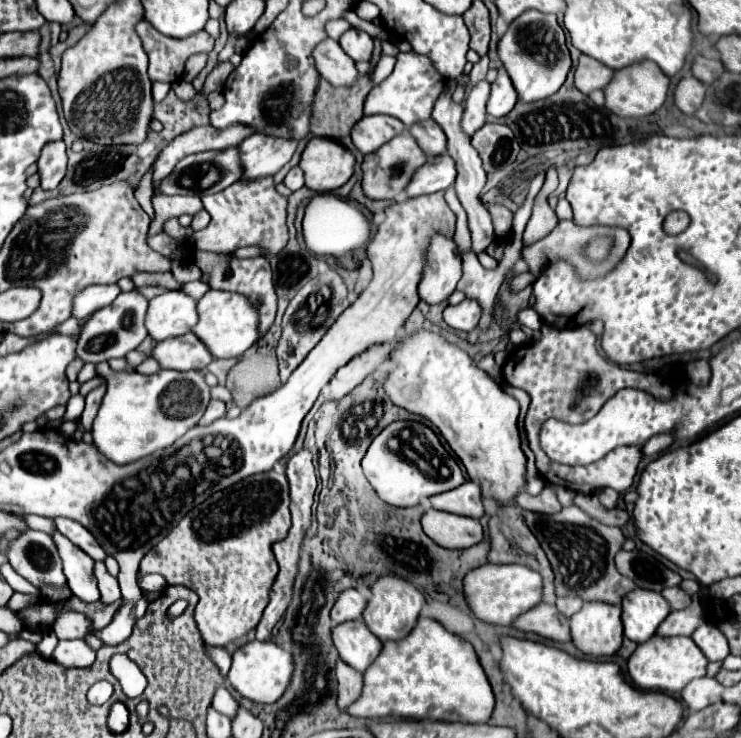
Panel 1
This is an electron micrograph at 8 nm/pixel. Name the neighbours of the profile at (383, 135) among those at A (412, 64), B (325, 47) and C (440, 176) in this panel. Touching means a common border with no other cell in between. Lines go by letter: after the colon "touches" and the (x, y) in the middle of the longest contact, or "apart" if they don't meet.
A: touches (388, 115)
B: apart
C: apart

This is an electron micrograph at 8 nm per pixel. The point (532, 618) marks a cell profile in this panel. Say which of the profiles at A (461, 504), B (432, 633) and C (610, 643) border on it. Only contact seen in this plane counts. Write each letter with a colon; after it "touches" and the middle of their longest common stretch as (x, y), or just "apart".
A: apart
B: apart
C: touches (570, 630)

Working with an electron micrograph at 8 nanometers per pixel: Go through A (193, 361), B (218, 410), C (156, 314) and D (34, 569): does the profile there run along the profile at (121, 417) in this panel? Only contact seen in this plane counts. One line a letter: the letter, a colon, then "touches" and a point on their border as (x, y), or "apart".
A: touches (181, 371)
B: touches (204, 411)
C: apart
D: apart

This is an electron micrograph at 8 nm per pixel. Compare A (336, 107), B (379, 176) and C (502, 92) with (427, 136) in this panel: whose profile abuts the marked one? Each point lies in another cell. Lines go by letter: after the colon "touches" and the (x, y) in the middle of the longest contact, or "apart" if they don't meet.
A: apart
B: touches (417, 143)
C: apart

